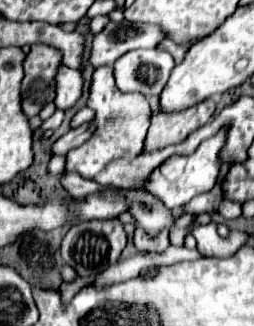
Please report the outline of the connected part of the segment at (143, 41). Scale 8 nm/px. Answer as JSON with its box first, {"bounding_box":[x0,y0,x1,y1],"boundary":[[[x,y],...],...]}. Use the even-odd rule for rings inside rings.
{"bounding_box":[89,23,163,69],"boundary":[[[107,23],[103,31],[93,37],[89,65],[93,69],[101,65],[113,65],[123,53],[133,49],[153,49],[163,39],[159,27],[147,27],[145,23]]]}

